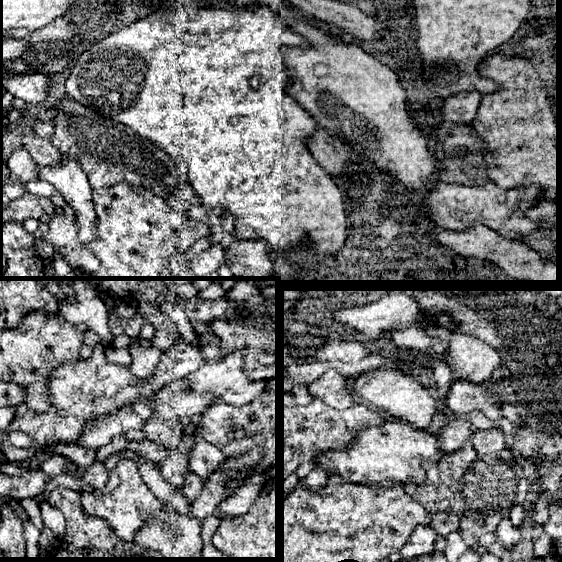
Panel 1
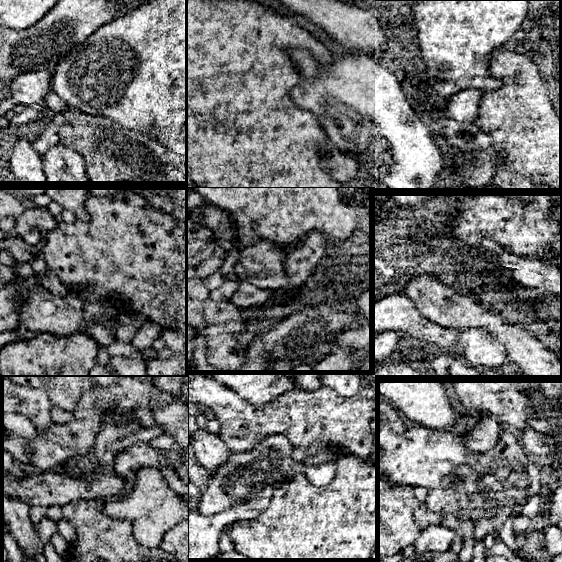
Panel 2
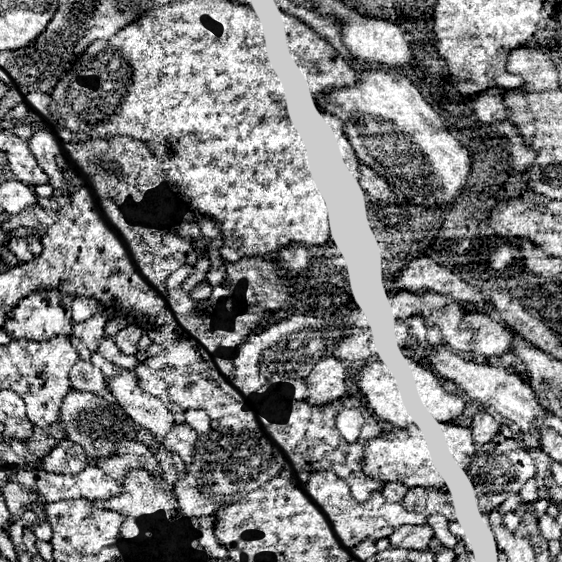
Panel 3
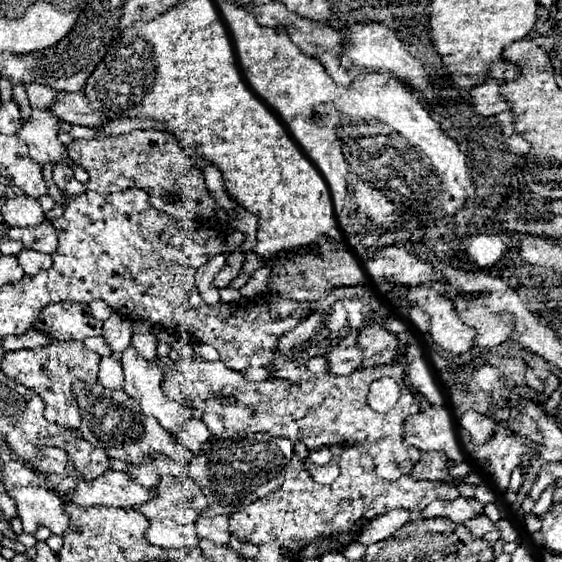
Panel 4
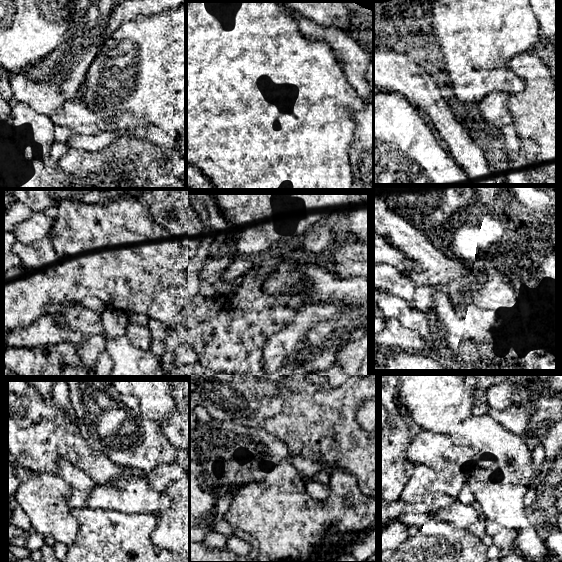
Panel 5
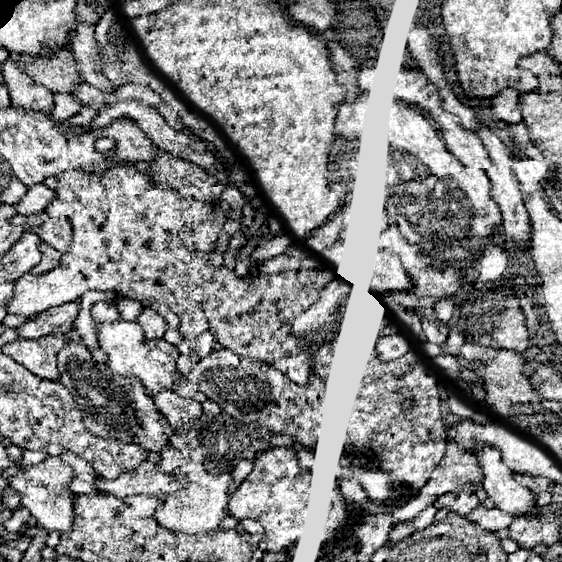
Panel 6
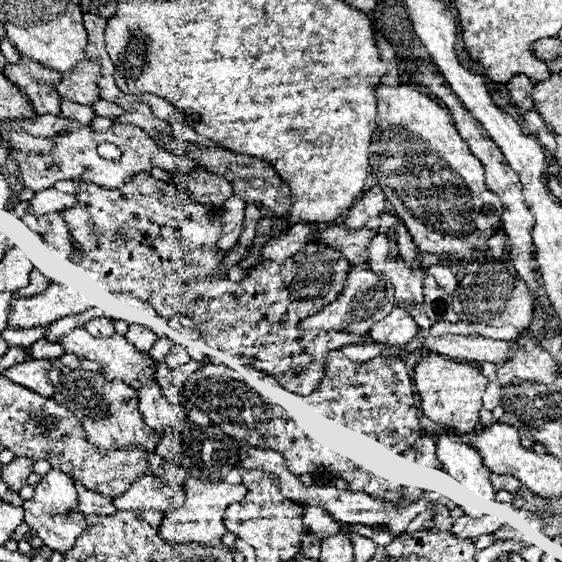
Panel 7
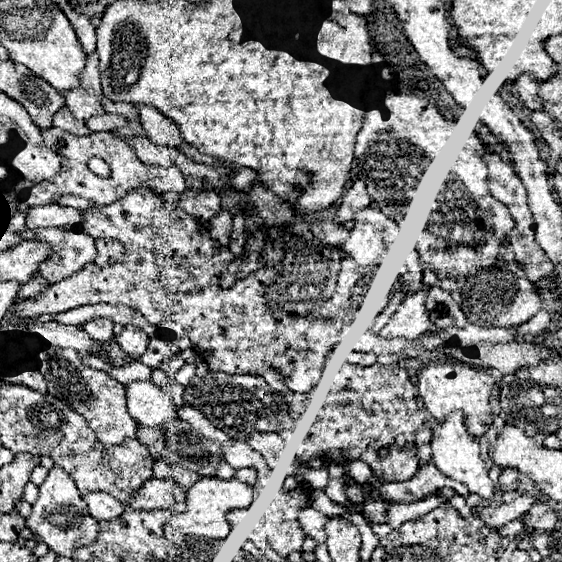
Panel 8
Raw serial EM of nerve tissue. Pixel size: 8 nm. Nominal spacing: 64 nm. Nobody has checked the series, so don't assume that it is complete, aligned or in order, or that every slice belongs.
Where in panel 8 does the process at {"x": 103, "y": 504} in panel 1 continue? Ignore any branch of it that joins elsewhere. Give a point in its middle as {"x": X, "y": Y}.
{"x": 210, "y": 501}

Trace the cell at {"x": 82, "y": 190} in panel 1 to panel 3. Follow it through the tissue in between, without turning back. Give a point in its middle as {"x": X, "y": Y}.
{"x": 49, "y": 147}

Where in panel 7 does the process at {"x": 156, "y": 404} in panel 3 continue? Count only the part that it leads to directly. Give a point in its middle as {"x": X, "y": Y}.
{"x": 120, "y": 361}

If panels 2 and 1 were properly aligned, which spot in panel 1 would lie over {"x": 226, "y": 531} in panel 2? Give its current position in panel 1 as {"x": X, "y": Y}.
{"x": 210, "y": 528}

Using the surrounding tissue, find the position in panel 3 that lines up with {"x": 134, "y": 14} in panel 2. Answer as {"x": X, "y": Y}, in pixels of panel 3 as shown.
{"x": 128, "y": 31}

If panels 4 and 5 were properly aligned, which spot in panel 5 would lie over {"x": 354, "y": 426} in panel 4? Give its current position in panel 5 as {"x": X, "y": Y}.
{"x": 341, "y": 443}

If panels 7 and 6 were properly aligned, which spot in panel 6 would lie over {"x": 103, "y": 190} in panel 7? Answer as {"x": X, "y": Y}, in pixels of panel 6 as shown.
{"x": 97, "y": 188}

